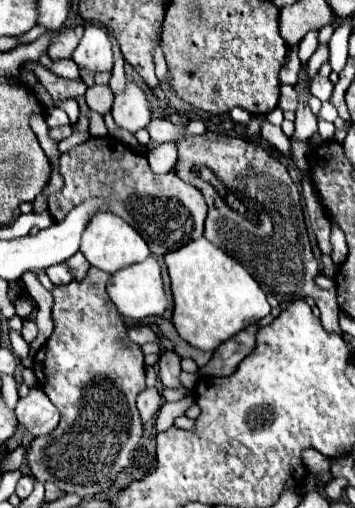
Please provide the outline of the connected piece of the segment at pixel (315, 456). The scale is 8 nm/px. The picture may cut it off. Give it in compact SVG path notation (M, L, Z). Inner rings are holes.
M306 450L304 452L304 464L310 472L314 474L322 474L322 472L330 472L330 458L322 456L316 450Z

